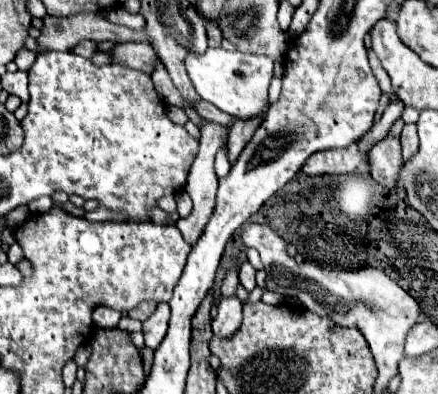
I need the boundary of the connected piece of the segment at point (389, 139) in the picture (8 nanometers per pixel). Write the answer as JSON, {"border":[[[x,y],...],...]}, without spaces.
{"border":[[[386,136],[378,144],[374,144],[374,148],[368,152],[368,164],[370,164],[370,176],[378,184],[394,188],[402,166],[400,140],[394,136]]]}

